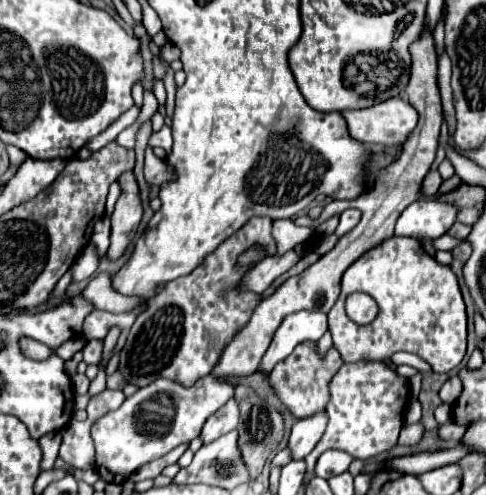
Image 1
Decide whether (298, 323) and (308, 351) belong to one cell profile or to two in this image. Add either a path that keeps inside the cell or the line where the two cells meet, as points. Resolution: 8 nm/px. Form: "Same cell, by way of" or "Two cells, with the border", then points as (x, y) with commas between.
Two cells, with the border (269, 375), (280, 361), (283, 361), (292, 353), (296, 345), (307, 340), (318, 342)

